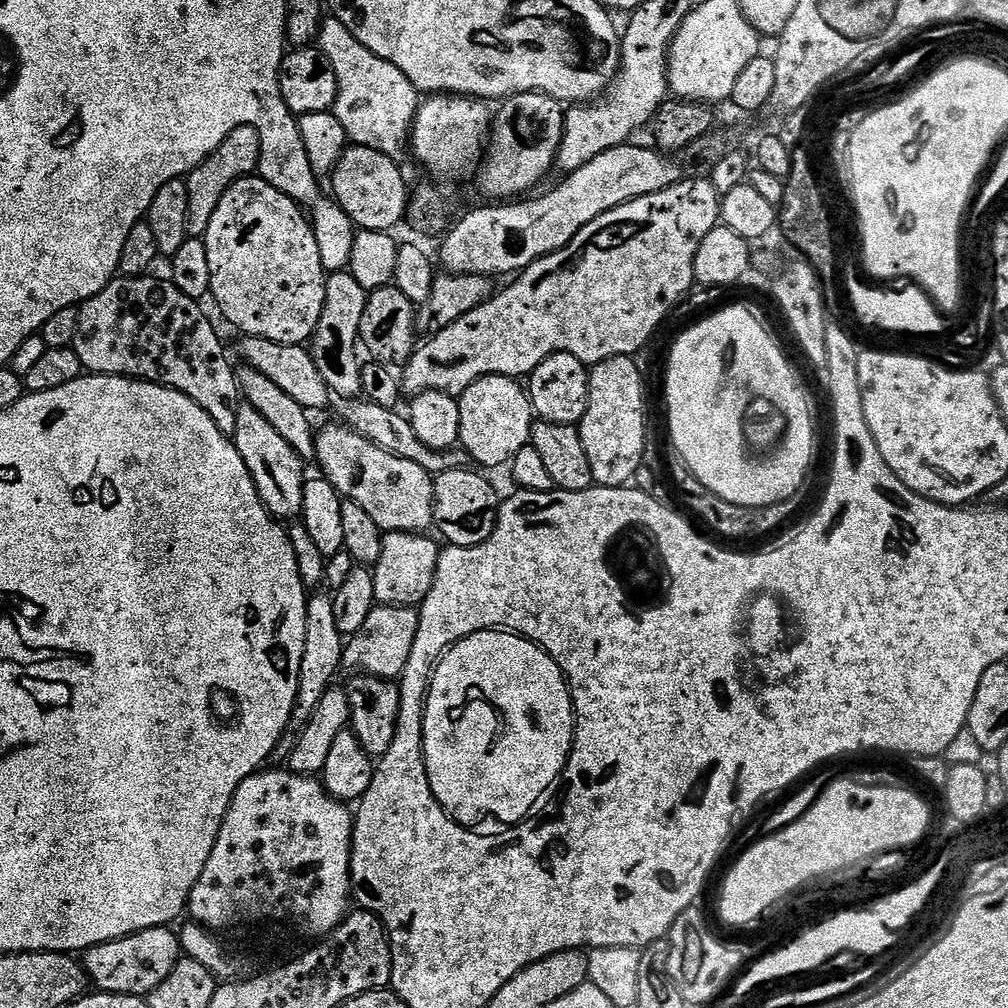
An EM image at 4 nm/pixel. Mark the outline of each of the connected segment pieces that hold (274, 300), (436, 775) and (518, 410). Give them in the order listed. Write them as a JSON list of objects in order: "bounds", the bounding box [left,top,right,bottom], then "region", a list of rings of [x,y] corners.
[{"bounds":[202,175,326,345],"region":[[[259,175],[246,176],[228,187],[202,239],[206,258],[210,258],[211,299],[216,299],[221,314],[240,334],[282,344],[303,345],[311,341],[326,302],[326,273],[305,209]]]},{"bounds":[424,630,576,826],"region":[[[493,630],[475,632],[466,639],[459,640],[440,657],[440,663],[432,669],[432,678],[428,686],[428,698],[424,701],[424,765],[434,798],[442,810],[454,822],[465,826],[480,826],[483,820],[497,820],[500,826],[523,824],[533,815],[532,807],[551,790],[557,787],[563,777],[564,767],[568,765],[568,755],[572,753],[572,739],[576,733],[576,713],[572,710],[572,691],[568,689],[558,662],[550,658],[545,648],[540,648],[533,640],[518,636],[514,632]]]},{"bounds":[458,376,534,469],"region":[[[483,376],[475,380],[458,397],[460,402],[460,442],[459,447],[468,453],[485,469],[496,468],[499,464],[507,465],[530,443],[534,413],[532,401],[523,387],[520,388],[511,376]]]}]

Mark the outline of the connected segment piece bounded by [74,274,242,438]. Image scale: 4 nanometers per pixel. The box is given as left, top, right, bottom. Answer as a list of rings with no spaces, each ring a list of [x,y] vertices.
[[[152,274],[113,278],[94,298],[79,305],[74,347],[89,373],[147,380],[149,384],[163,384],[186,394],[214,418],[218,430],[232,438],[236,434],[236,411],[242,403],[238,372],[235,367],[232,369],[215,326],[200,307],[197,301],[174,287],[171,279],[155,280]]]

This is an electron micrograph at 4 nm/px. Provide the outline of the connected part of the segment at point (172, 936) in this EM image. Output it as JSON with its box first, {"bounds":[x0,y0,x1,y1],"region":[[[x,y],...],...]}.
{"bounds":[82,927,182,996],"region":[[[171,927],[147,928],[110,942],[102,942],[87,948],[82,954],[85,977],[92,980],[101,992],[113,992],[119,996],[143,996],[154,991],[174,970],[182,958],[180,937]]]}

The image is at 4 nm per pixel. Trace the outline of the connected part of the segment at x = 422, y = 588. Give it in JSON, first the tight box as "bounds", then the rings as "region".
{"bounds":[372,532,441,608],"region":[[[385,532],[383,537],[382,554],[372,573],[376,602],[416,608],[424,603],[426,594],[430,594],[430,586],[434,586],[441,545],[436,545],[431,535],[419,532]]]}

